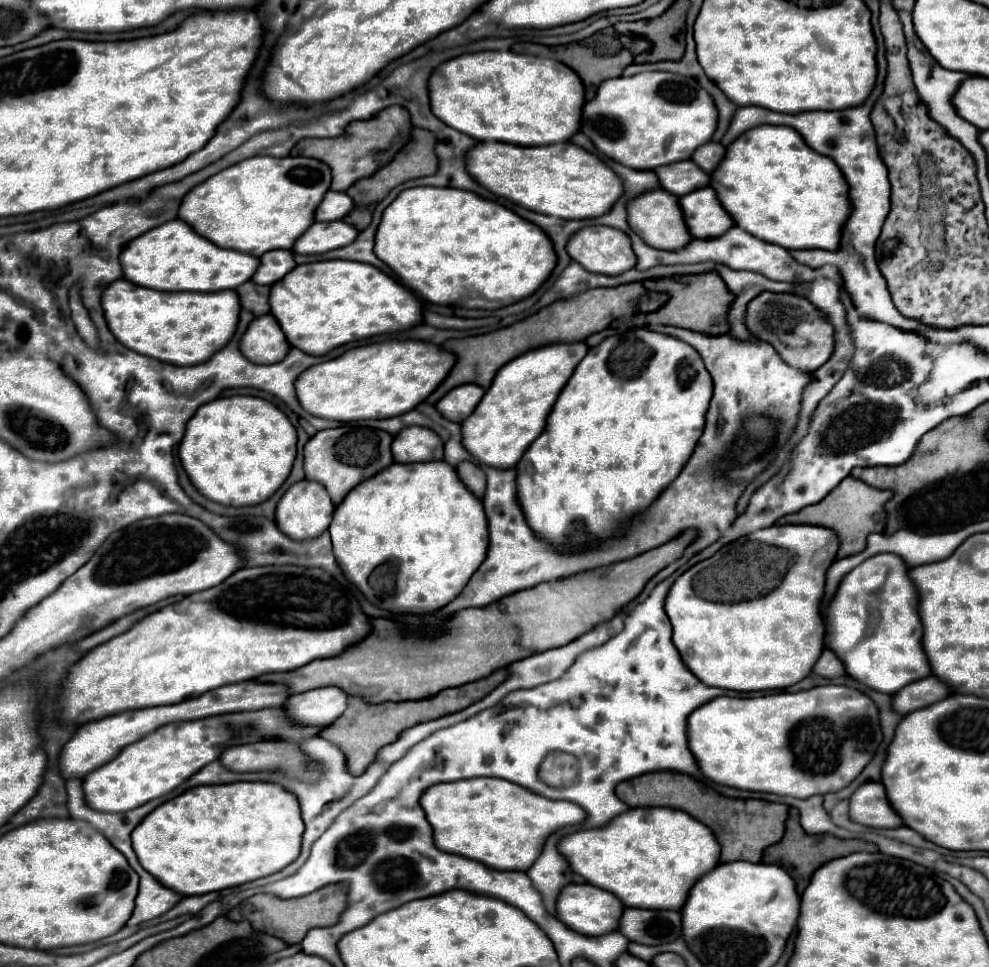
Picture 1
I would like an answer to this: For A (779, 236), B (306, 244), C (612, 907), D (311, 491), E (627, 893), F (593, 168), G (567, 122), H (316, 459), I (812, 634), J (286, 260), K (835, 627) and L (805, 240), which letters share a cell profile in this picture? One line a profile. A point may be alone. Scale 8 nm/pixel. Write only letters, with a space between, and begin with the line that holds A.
A L
B
C
D
E
F
G
H
I
J
K

